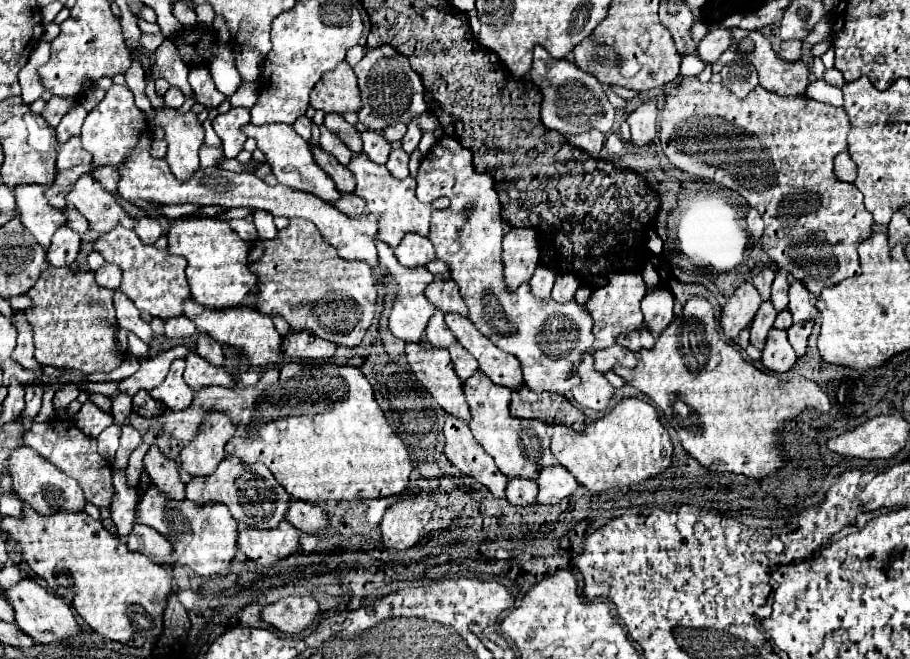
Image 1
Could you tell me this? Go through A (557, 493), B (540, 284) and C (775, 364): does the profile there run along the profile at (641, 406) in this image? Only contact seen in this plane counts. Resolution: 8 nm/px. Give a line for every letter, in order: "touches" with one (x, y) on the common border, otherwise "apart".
A: touches (569, 472)
B: apart
C: apart

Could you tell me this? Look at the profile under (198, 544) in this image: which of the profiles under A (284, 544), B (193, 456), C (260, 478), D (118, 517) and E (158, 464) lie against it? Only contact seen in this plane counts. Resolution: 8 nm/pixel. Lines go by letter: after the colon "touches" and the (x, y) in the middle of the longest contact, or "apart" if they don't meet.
A: touches (236, 535)
B: apart
C: touches (218, 503)
D: touches (134, 509)
E: touches (165, 493)

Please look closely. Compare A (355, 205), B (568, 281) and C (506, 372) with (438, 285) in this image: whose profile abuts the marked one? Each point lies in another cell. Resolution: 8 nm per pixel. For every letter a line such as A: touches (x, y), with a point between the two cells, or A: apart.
A: apart
B: apart
C: touches (456, 312)

